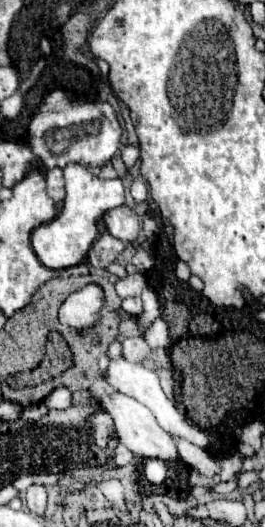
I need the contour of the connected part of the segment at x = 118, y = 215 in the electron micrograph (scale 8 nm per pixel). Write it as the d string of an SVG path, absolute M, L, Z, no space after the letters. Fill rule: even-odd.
M120 205L120 207L114 207L110 211L106 211L102 215L104 223L106 223L106 231L124 241L124 243L130 243L138 237L138 231L140 231L140 217L134 213L134 209L126 207L126 205Z

